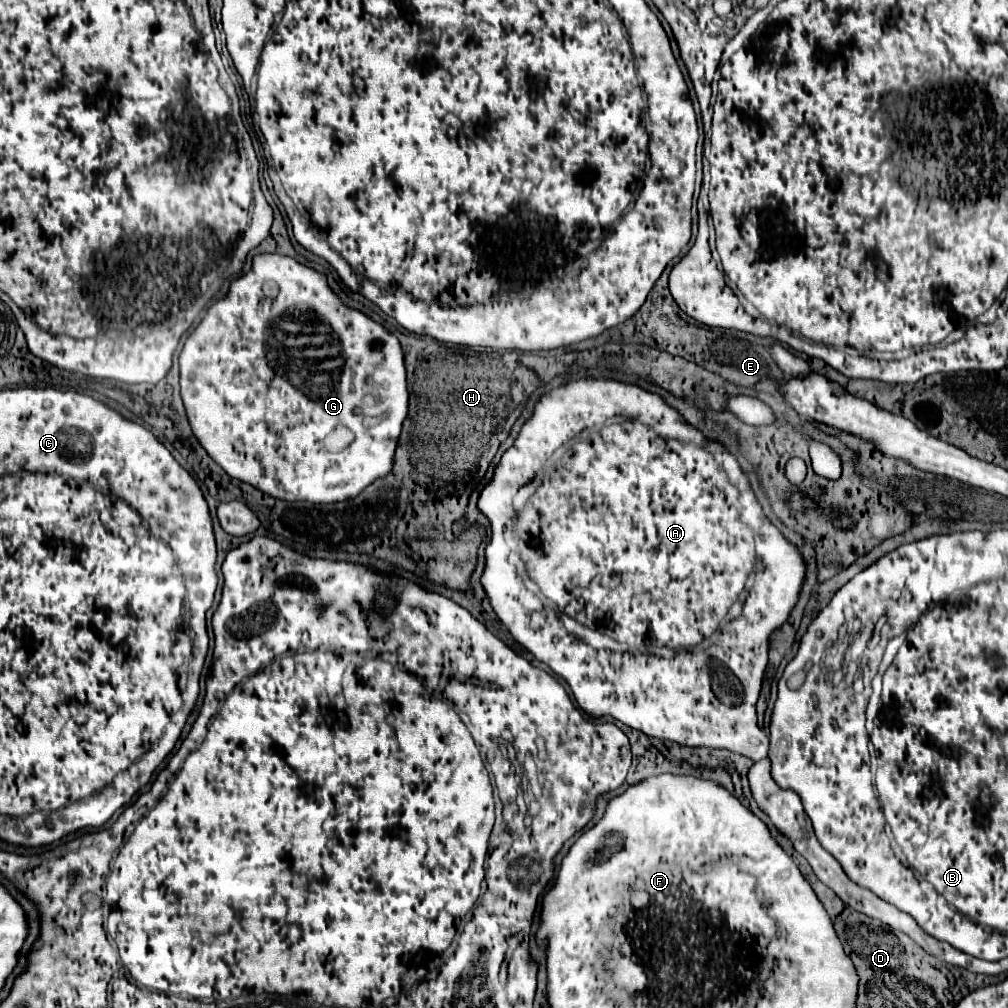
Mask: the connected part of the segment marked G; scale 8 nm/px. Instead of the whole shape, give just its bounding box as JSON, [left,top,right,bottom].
[179,253,409,503]

